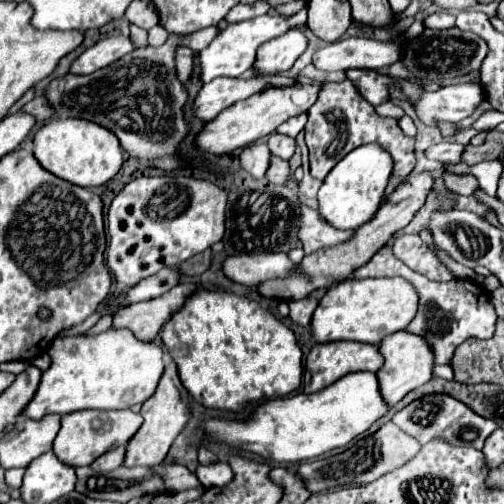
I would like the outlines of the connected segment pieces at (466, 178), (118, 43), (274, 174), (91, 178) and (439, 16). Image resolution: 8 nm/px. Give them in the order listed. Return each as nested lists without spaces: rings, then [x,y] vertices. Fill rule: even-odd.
[[[444,172],[442,174],[442,180],[444,180],[444,186],[456,194],[462,194],[462,196],[470,196],[476,188],[478,188],[478,180],[470,174],[460,174],[460,176],[454,176],[450,172]]]
[[[112,36],[96,42],[92,48],[88,48],[80,58],[74,60],[70,66],[70,72],[74,74],[90,74],[94,70],[106,68],[108,64],[120,60],[122,56],[130,54],[134,50],[134,44],[126,36]]]
[[[272,156],[272,164],[270,164],[270,170],[268,170],[268,176],[266,178],[270,182],[274,182],[274,184],[286,184],[286,182],[290,182],[292,180],[290,162]]]
[[[54,118],[40,126],[34,134],[34,156],[46,170],[82,188],[96,188],[108,182],[124,162],[116,134],[82,118]]]
[[[436,12],[436,14],[430,14],[428,20],[424,20],[426,26],[434,28],[434,30],[448,30],[454,26],[454,14],[450,12]]]

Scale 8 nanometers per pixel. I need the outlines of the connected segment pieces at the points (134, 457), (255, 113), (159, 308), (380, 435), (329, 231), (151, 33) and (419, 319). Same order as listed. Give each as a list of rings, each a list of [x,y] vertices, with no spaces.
[[[170,364],[164,370],[164,376],[156,388],[156,392],[142,404],[142,418],[144,424],[138,428],[138,432],[130,438],[128,446],[126,446],[126,458],[124,458],[124,466],[126,468],[134,468],[134,466],[158,466],[164,462],[172,442],[176,440],[176,436],[182,432],[182,428],[188,422],[188,402],[186,396],[182,400],[180,390],[186,390],[178,378],[176,372],[176,364]]]
[[[296,84],[290,88],[266,88],[242,102],[236,102],[234,106],[228,106],[214,120],[206,122],[204,128],[198,132],[194,146],[216,156],[244,148],[256,142],[258,138],[272,134],[288,118],[306,112],[316,102],[316,94],[318,94],[318,84]]]
[[[178,284],[174,286],[174,290],[164,296],[158,296],[156,300],[126,306],[124,310],[120,310],[118,316],[114,316],[112,328],[126,328],[138,340],[154,342],[164,322],[174,314],[174,310],[184,304],[186,296],[190,296],[194,290],[194,284]]]
[[[386,422],[374,434],[360,438],[352,448],[348,448],[340,454],[328,456],[328,458],[304,462],[296,468],[296,472],[302,478],[306,490],[310,490],[310,494],[330,492],[330,490],[338,490],[342,486],[362,486],[362,484],[374,482],[382,474],[386,474],[386,472],[402,466],[404,462],[408,462],[418,450],[420,450],[420,444],[412,436],[404,434],[396,424]]]
[[[302,206],[300,216],[300,232],[298,238],[302,238],[302,246],[306,254],[314,254],[316,250],[330,248],[334,244],[342,244],[350,240],[356,232],[354,230],[338,230],[330,222],[318,216],[316,210]]]
[[[154,26],[154,28],[148,30],[148,44],[152,44],[152,46],[160,46],[160,44],[166,42],[168,36],[170,36],[170,34],[168,34],[162,26]]]
[[[386,244],[382,246],[370,262],[356,268],[350,278],[394,278],[400,276],[408,280],[416,292],[418,292],[418,314],[408,324],[408,332],[424,338],[428,346],[434,350],[434,364],[448,364],[454,348],[462,344],[466,338],[490,338],[494,334],[494,322],[496,312],[490,302],[490,292],[472,280],[450,280],[450,282],[432,282],[424,278],[422,274],[410,270],[402,260],[398,260],[392,252],[392,248]]]

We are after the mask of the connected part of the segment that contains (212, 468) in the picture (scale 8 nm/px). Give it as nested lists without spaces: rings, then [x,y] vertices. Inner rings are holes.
[[[216,462],[216,464],[210,464],[210,466],[198,464],[196,474],[198,474],[200,482],[202,482],[206,488],[226,486],[226,484],[232,482],[232,478],[234,478],[234,472],[232,472],[230,464],[226,464],[226,462]]]

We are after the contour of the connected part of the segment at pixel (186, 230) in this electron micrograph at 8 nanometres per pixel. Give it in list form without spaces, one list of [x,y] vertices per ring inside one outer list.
[[[140,176],[128,182],[112,200],[108,212],[110,240],[106,250],[106,264],[114,280],[122,288],[130,288],[142,278],[148,278],[166,266],[178,266],[194,254],[204,252],[212,244],[220,242],[226,232],[226,202],[226,190],[208,180],[196,180],[186,176]]]

